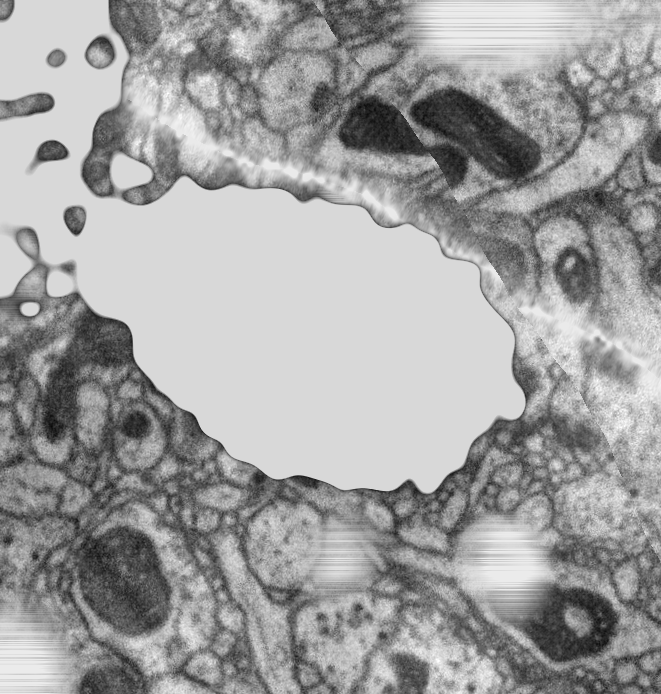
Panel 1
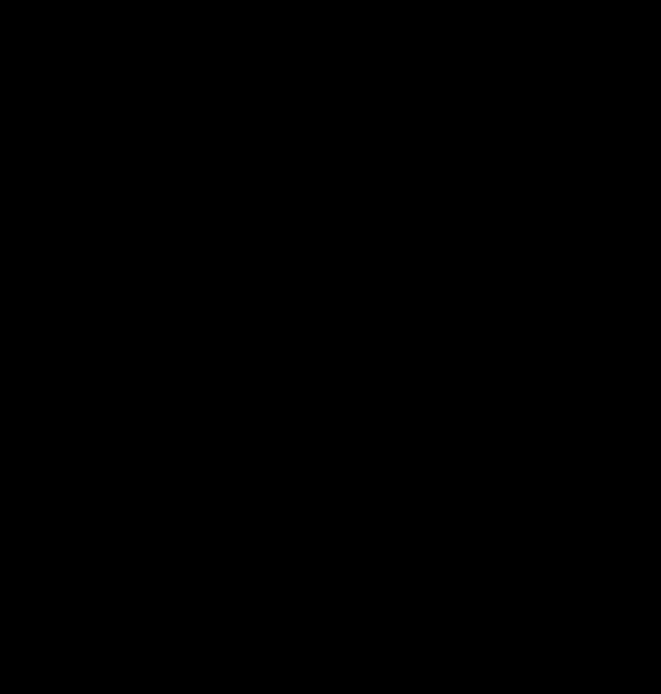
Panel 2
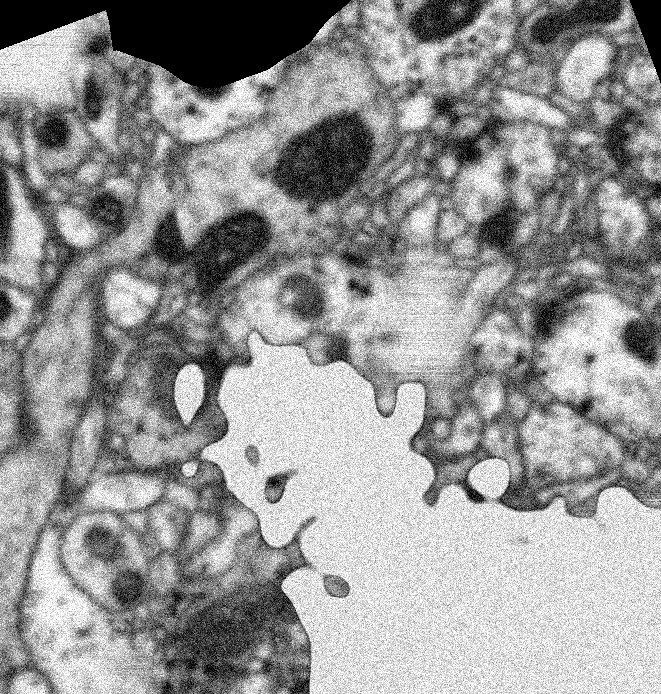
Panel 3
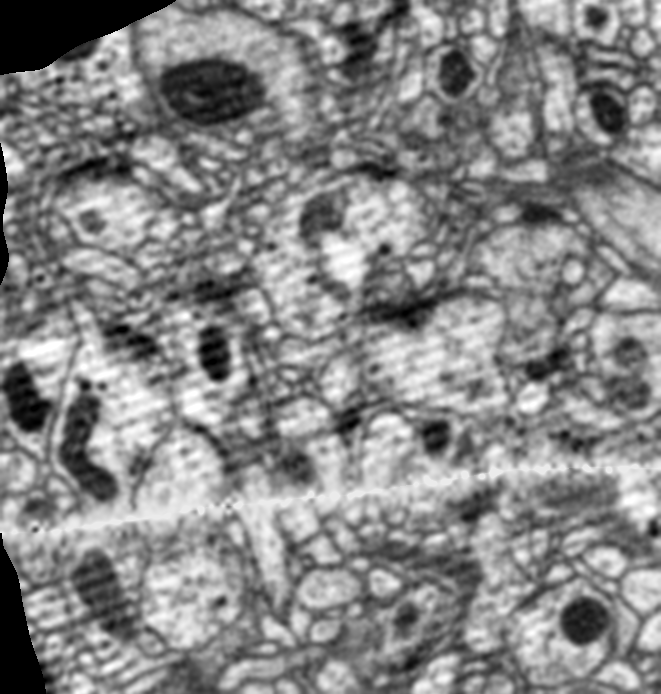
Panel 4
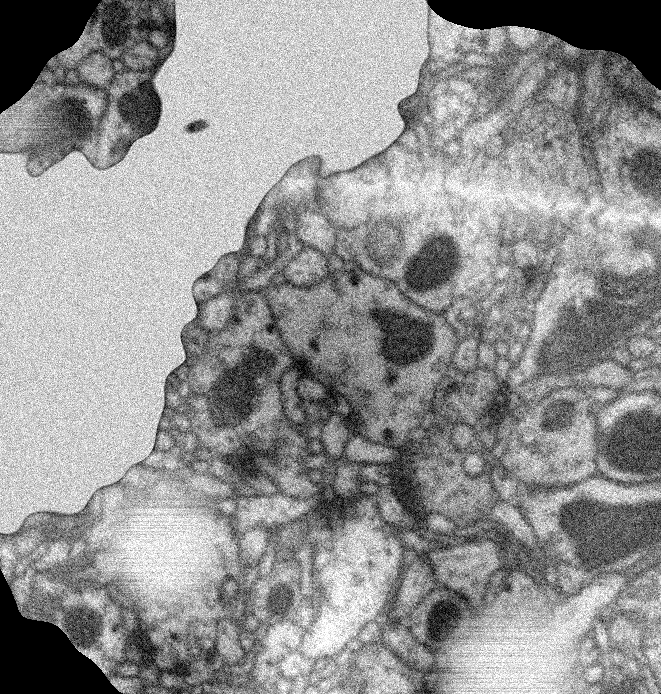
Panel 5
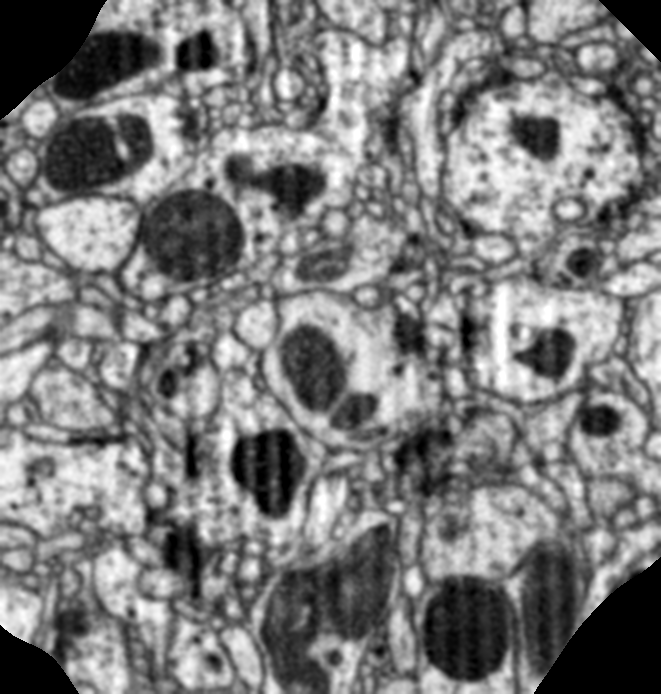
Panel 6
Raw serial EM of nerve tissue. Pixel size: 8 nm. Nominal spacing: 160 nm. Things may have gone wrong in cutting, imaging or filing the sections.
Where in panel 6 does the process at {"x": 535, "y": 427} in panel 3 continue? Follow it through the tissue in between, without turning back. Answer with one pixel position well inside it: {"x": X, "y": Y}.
{"x": 92, "y": 234}

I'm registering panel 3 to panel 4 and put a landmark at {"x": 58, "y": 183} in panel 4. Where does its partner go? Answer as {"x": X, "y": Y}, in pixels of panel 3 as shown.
{"x": 522, "y": 133}

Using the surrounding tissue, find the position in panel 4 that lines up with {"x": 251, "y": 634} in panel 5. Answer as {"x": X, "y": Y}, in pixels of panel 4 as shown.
{"x": 443, "y": 34}

